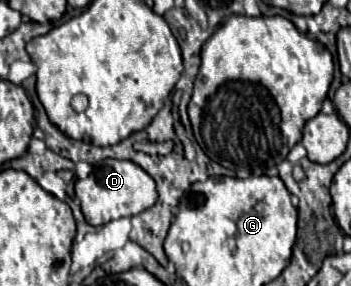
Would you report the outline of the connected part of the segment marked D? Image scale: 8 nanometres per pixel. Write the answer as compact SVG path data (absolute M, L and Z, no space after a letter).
M103 160L93 166L93 172L85 180L75 182L75 194L81 202L81 212L91 226L101 226L121 216L135 216L157 202L157 190L153 178L131 160Z

